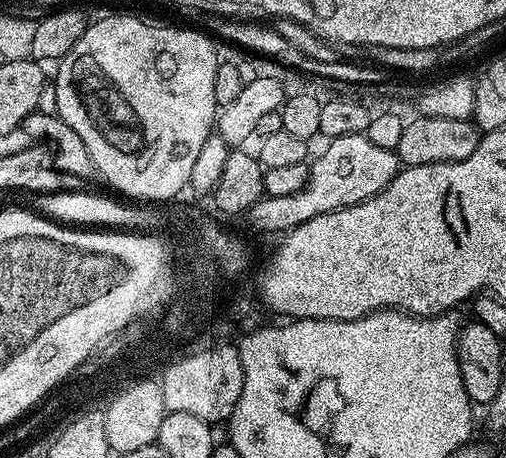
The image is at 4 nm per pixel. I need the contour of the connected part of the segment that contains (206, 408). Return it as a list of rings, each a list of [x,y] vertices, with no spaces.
[[[214,345],[209,351],[195,351],[193,355],[182,355],[173,361],[175,363],[160,376],[167,412],[192,413],[192,417],[200,417],[200,421],[205,423],[225,424],[244,389],[244,369],[238,347]]]

